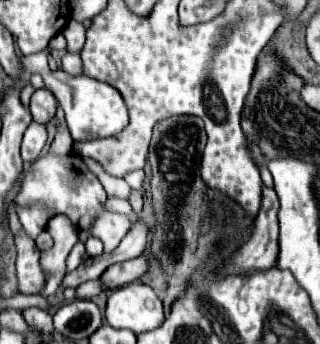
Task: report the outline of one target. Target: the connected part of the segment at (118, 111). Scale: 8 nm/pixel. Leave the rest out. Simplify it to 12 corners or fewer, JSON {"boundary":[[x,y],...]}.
{"boundary":[[48,47],[21,57],[61,103],[73,141],[113,137],[129,123],[119,91],[51,71]]}

